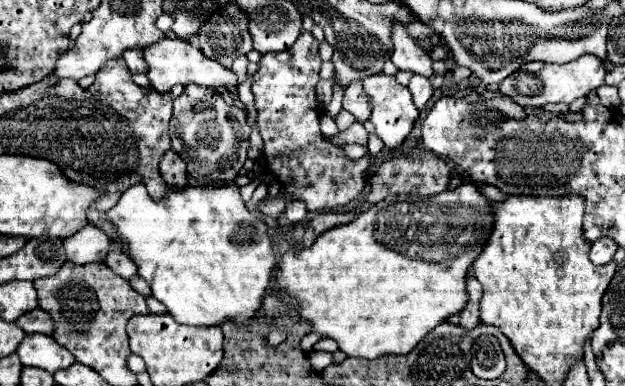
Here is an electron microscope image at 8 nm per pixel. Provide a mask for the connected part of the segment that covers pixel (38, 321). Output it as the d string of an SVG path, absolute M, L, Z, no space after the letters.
M36 307L36 311L28 311L28 315L20 315L20 319L16 319L16 325L20 329L24 329L26 333L52 335L52 331L54 331L52 317L48 315L48 321L46 321L46 311L40 307Z

